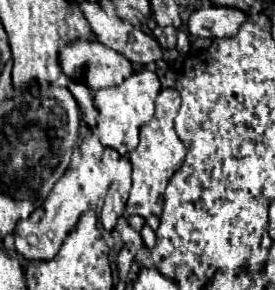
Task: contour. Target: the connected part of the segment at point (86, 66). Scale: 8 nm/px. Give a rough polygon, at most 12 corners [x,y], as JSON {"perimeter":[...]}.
{"perimeter":[[100,41],[62,47],[66,77],[82,75],[92,92],[116,87],[132,63]]}

